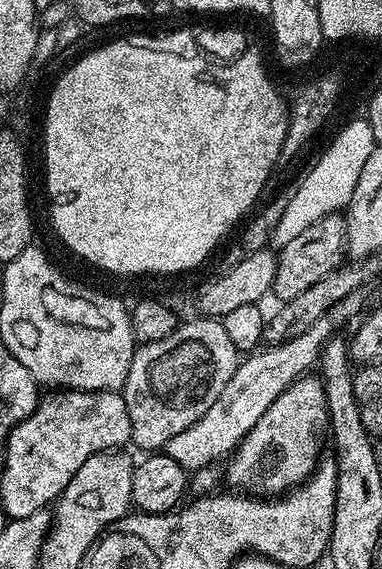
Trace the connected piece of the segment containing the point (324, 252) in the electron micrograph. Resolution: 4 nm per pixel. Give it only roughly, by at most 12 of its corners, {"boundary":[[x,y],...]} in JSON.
{"boundary":[[344,214],[280,248],[272,298],[288,301],[342,266]]}

